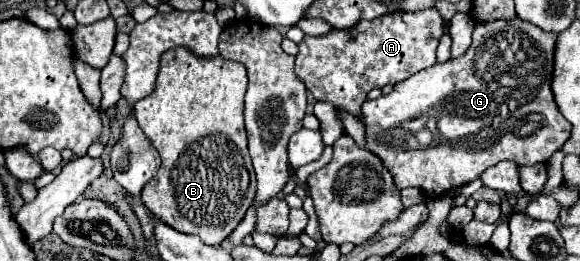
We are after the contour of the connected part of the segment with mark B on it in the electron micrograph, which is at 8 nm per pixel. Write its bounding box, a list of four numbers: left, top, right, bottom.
[134,47,256,245]

